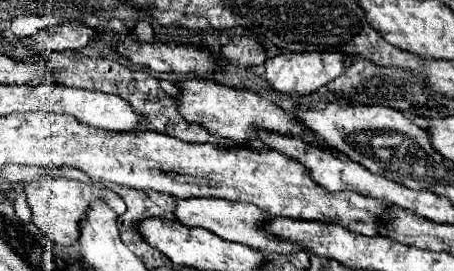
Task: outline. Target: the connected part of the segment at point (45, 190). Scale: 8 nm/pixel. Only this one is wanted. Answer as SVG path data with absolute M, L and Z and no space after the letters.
M45 176L45 178L25 184L25 194L27 194L27 204L31 206L31 212L33 212L33 224L39 226L53 240L53 244L57 244L61 248L69 248L79 242L79 236L81 236L79 224L89 214L89 208L95 200L103 200L117 216L121 216L121 212L125 212L125 202L119 194L115 194L109 188L83 184L79 180Z

